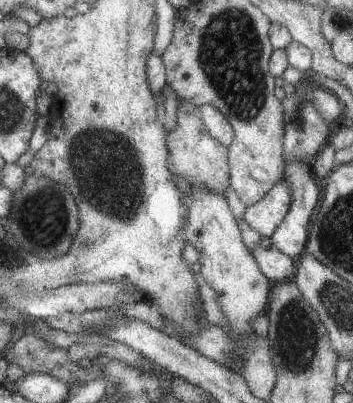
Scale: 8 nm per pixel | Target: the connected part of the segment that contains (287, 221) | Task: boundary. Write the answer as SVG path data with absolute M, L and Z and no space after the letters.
M284 162L280 181L285 182L289 186L291 204L287 208L287 214L283 216L281 222L279 222L279 226L271 234L269 240L271 240L271 244L281 254L297 260L305 251L304 248L308 235L307 224L309 224L309 216L311 216L311 212L313 212L313 208L315 208L315 204L319 200L319 186L315 186L311 163L307 162Z

